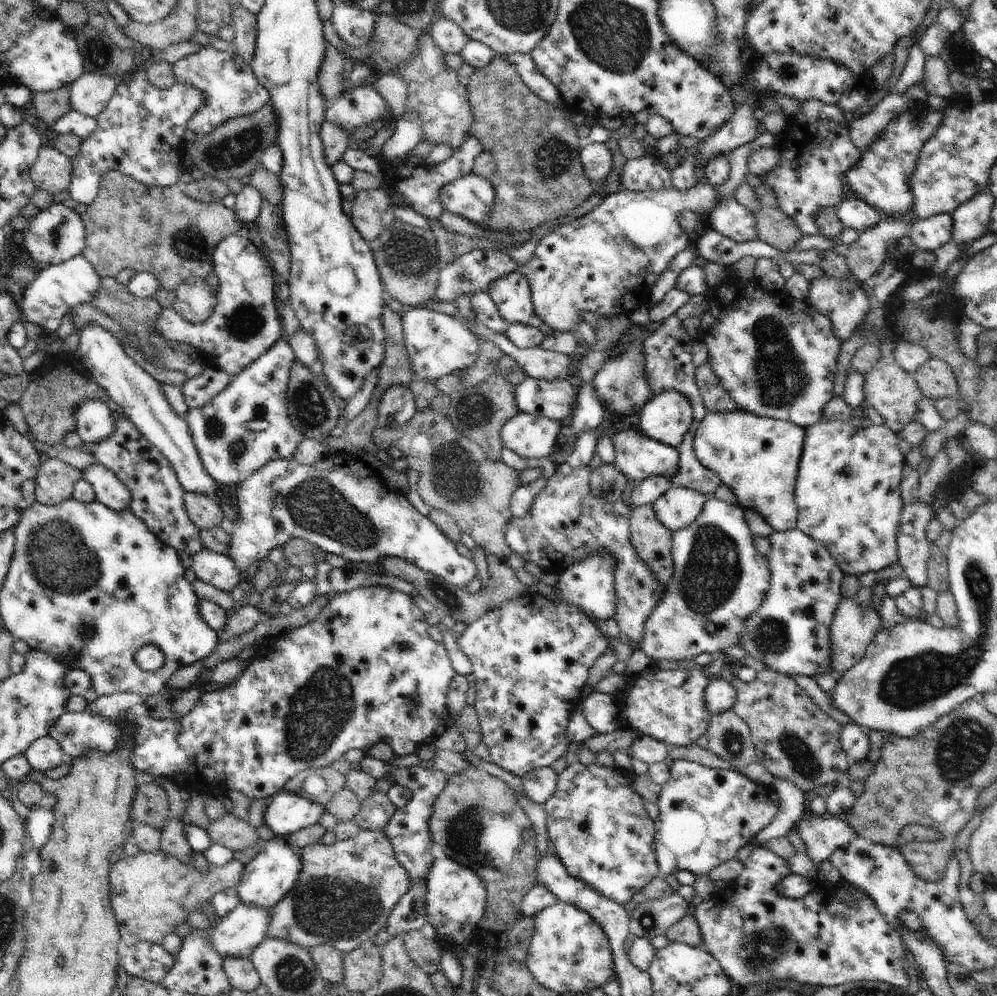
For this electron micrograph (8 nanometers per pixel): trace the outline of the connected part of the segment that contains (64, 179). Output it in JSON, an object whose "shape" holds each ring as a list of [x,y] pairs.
{"shape":[[[43,143],[30,170],[30,178],[37,190],[45,190],[52,197],[55,194],[69,192],[72,182],[71,160],[55,147]]]}

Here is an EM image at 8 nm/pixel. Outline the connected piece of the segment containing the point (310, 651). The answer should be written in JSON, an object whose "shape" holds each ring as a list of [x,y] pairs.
{"shape":[[[370,586],[356,588],[352,592],[337,592],[336,596],[328,602],[328,606],[305,626],[288,630],[288,632],[276,637],[267,638],[261,641],[257,647],[253,658],[247,663],[244,672],[240,678],[234,682],[228,682],[222,690],[210,690],[204,692],[198,701],[192,706],[190,714],[184,718],[151,718],[142,707],[136,706],[122,714],[122,718],[114,716],[113,718],[102,718],[92,712],[68,712],[62,714],[56,724],[48,730],[48,735],[52,736],[56,742],[60,742],[63,752],[68,760],[74,758],[84,758],[90,750],[98,750],[102,754],[112,754],[118,746],[122,746],[124,738],[127,737],[128,729],[132,730],[132,766],[135,771],[143,771],[146,774],[152,774],[154,777],[171,777],[176,774],[186,774],[188,782],[192,782],[197,776],[200,776],[208,788],[220,788],[222,792],[238,790],[251,801],[273,797],[280,793],[286,783],[288,783],[296,774],[305,772],[307,769],[320,769],[322,767],[331,767],[331,765],[344,757],[352,749],[368,752],[374,744],[386,742],[392,747],[395,756],[409,756],[413,754],[418,746],[431,742],[443,727],[444,717],[448,713],[446,698],[448,695],[448,686],[452,678],[457,674],[452,667],[448,652],[445,646],[440,642],[434,642],[428,635],[428,622],[422,613],[422,610],[416,606],[408,594],[400,590],[392,590],[386,586]]]}

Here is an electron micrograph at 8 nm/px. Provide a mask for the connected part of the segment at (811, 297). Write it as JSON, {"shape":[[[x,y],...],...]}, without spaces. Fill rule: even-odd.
{"shape":[[[825,274],[810,281],[807,302],[810,302],[816,310],[832,320],[836,338],[840,338],[840,342],[844,343],[852,336],[852,332],[864,322],[866,314],[874,306],[868,297],[868,293],[862,286],[858,285],[857,280],[848,280],[848,278],[843,278],[838,274]]]}

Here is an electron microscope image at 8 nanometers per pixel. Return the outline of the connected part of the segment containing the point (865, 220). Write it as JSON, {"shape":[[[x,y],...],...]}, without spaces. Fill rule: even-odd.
{"shape":[[[847,193],[836,207],[836,216],[845,228],[858,230],[861,234],[882,220],[880,212],[851,193]]]}

